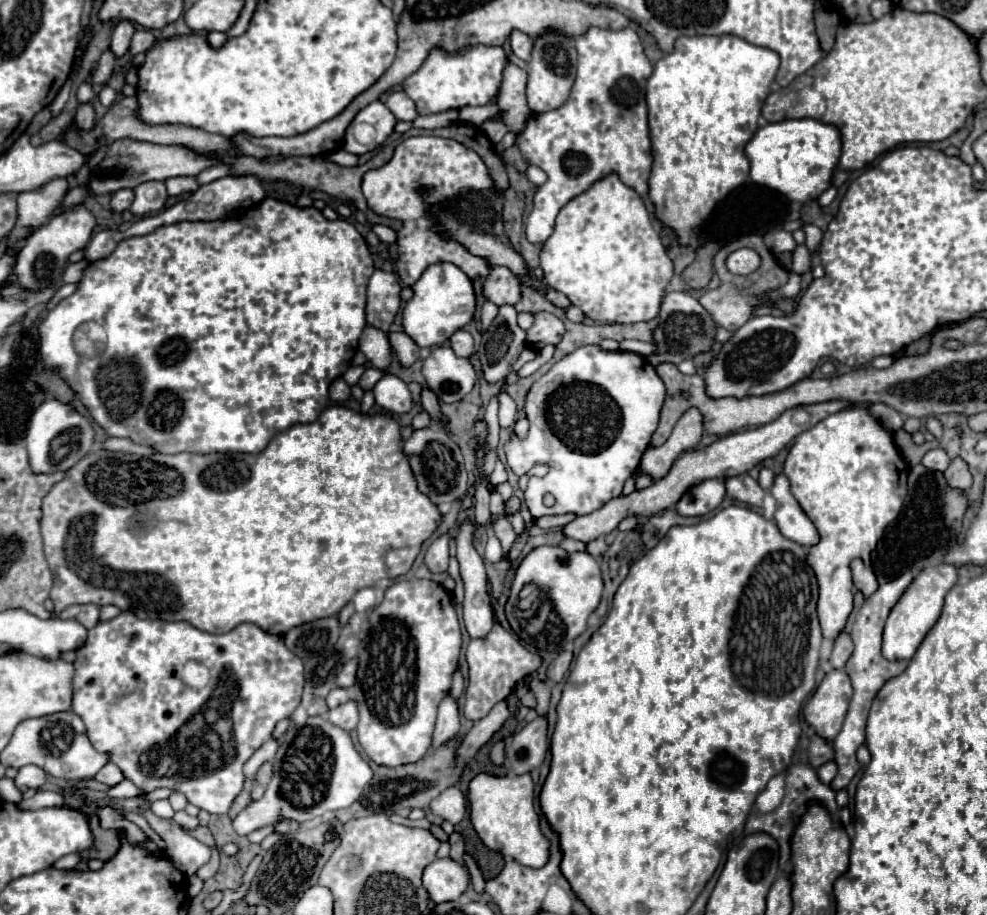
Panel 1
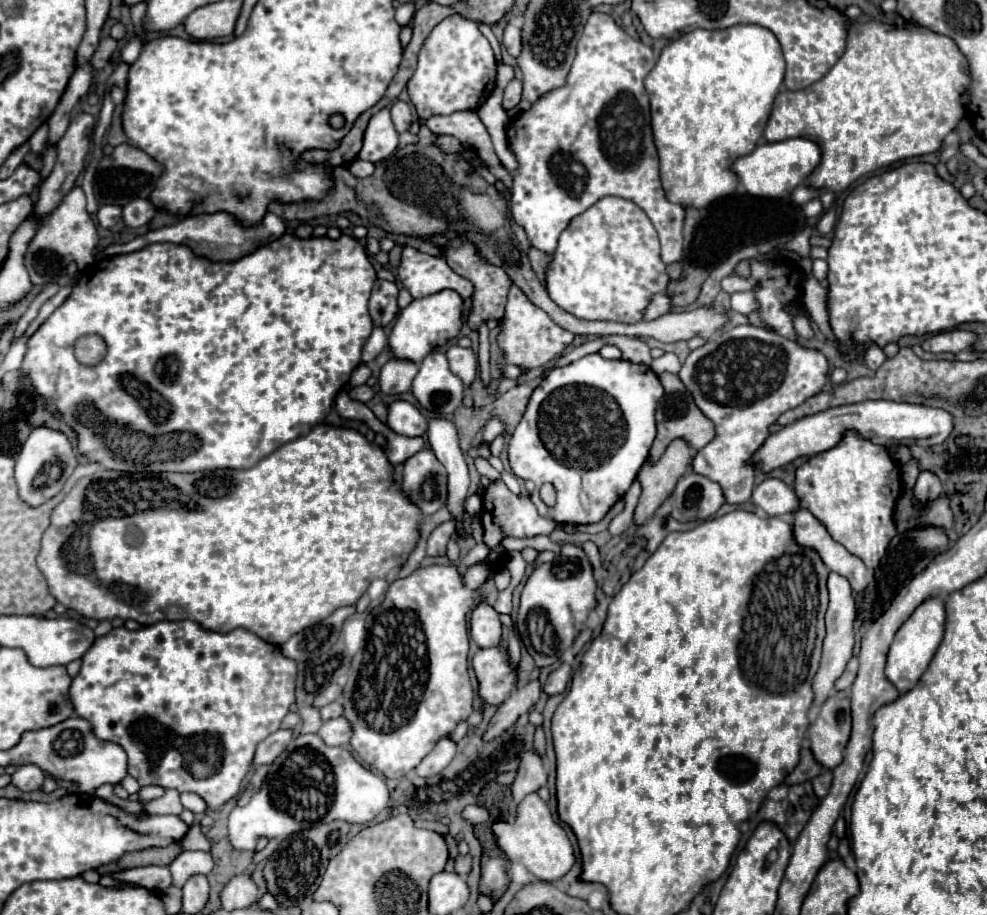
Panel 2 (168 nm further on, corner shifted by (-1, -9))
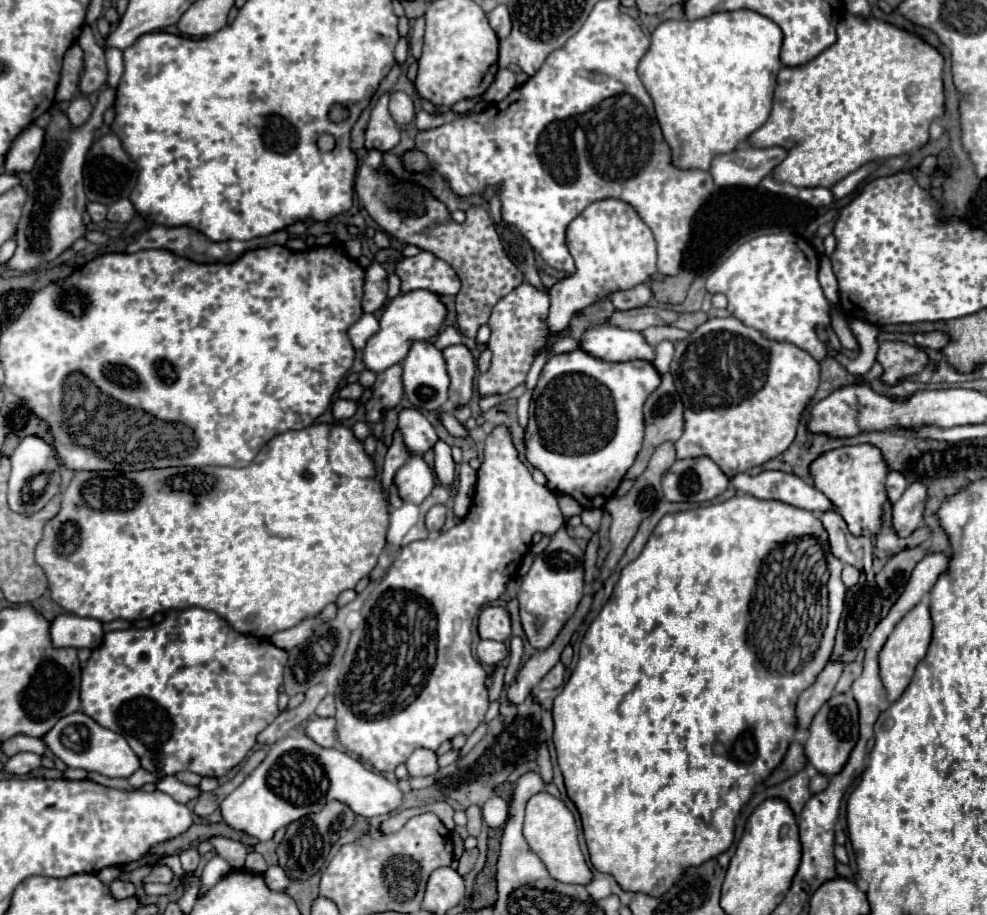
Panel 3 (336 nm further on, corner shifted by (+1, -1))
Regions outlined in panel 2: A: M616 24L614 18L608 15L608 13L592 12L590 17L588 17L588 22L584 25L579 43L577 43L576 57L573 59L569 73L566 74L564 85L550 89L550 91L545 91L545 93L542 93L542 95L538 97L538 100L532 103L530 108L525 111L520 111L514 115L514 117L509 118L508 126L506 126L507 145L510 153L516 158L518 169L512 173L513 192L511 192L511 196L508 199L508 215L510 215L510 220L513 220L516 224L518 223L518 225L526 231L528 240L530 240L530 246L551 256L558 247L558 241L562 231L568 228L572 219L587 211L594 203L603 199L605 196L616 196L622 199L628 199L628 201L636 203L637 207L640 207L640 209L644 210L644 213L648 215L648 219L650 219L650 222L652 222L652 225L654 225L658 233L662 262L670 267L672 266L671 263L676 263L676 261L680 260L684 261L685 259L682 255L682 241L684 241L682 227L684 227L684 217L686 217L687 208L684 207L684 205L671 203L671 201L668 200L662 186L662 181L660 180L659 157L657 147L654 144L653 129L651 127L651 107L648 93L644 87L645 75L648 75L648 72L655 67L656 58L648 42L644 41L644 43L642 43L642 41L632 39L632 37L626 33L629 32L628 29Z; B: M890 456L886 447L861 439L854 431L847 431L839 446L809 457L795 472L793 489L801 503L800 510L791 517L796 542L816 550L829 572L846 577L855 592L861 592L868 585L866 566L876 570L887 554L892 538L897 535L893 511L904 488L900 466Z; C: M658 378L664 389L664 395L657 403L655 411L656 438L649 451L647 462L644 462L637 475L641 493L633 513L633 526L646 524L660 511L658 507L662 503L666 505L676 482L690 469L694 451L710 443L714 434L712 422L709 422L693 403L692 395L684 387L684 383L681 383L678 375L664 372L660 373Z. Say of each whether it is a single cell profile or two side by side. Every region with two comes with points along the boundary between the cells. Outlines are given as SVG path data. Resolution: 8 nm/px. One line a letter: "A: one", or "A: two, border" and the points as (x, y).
A: one
B: two, border (801, 508), (807, 508), (836, 541), (855, 554), (866, 565)
C: two, border (693, 451), (681, 438), (676, 438), (655, 462), (647, 462)

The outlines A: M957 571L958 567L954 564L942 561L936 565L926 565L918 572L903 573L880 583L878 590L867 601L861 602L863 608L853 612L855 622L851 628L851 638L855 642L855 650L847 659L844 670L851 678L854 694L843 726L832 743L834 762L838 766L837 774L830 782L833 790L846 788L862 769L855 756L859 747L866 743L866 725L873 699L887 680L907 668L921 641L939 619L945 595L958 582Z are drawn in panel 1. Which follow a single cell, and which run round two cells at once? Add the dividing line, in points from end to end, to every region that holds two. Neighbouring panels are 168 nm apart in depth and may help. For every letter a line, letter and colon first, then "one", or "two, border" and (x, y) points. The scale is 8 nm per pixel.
A: two, border (915, 572), (890, 607), (881, 632), (882, 655), (892, 660), (907, 661)

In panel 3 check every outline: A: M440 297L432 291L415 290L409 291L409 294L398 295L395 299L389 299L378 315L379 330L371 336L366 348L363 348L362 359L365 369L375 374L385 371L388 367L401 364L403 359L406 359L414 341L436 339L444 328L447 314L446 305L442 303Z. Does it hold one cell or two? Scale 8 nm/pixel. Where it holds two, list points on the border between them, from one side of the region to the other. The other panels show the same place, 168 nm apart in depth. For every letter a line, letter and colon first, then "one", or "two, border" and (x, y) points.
A: one

